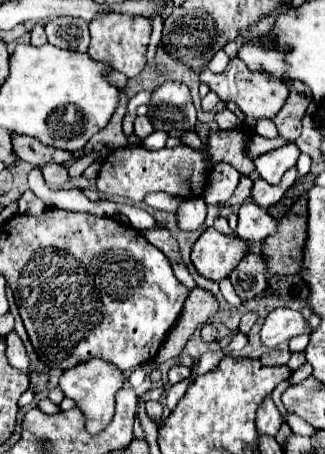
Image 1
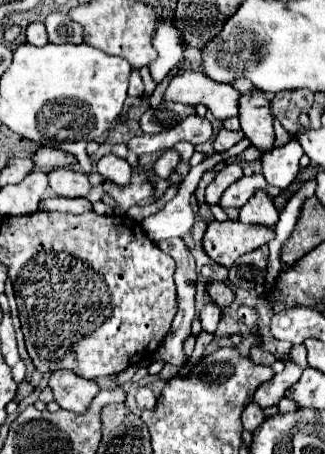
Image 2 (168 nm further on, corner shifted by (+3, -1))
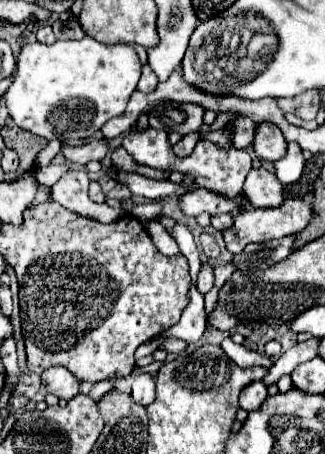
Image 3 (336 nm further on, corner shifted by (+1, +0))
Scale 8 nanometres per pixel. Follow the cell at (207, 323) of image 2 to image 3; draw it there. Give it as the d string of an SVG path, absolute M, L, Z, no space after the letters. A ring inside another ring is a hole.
M203 264L201 272L199 272L199 282L197 282L197 290L201 294L207 294L213 288L213 266L211 264Z

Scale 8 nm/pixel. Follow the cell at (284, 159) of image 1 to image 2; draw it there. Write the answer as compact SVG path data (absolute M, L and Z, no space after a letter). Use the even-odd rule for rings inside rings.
M291 139L283 147L275 147L273 151L265 153L261 157L261 165L263 165L261 173L267 179L267 183L279 189L289 187L299 173L301 155L303 155L303 149L295 139Z

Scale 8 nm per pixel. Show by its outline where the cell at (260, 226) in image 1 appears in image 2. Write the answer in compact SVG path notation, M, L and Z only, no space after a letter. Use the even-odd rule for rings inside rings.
M255 191L255 195L241 207L239 221L247 225L267 225L275 227L279 221L279 211L273 205L273 199L267 195L267 191Z

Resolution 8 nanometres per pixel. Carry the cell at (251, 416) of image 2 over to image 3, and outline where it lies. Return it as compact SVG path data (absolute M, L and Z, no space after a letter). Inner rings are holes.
M253 382L253 386L247 386L243 392L241 392L241 398L239 398L239 404L245 412L253 412L257 410L267 398L267 388L263 382Z

